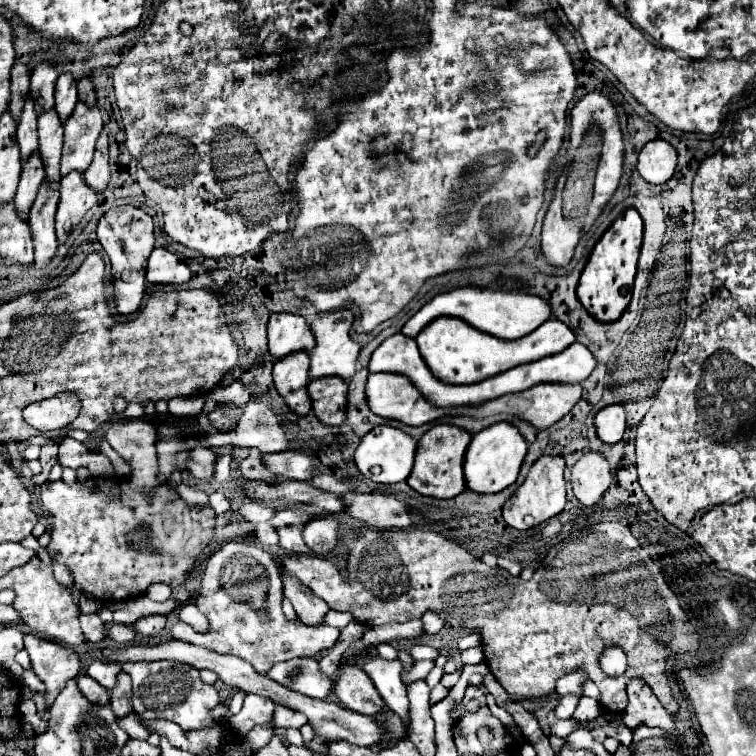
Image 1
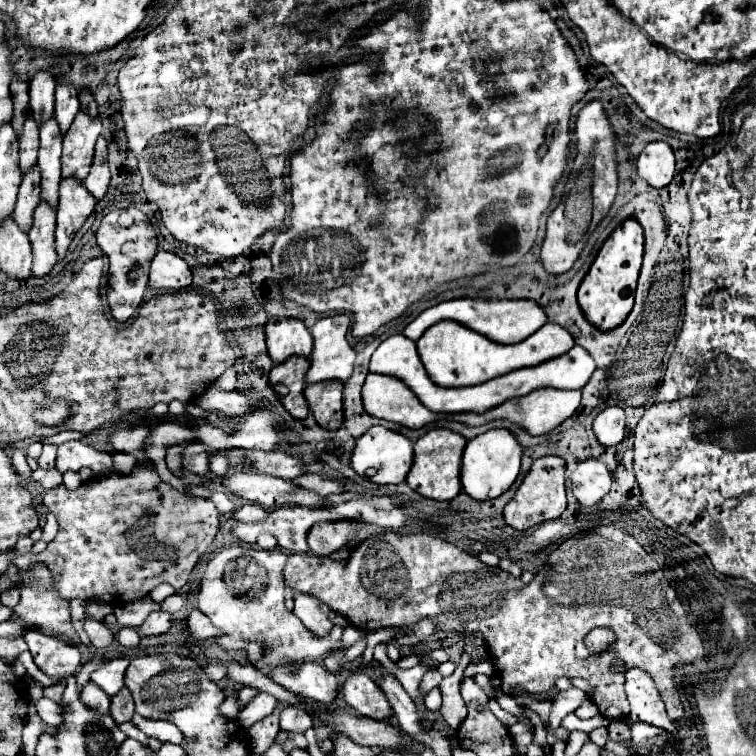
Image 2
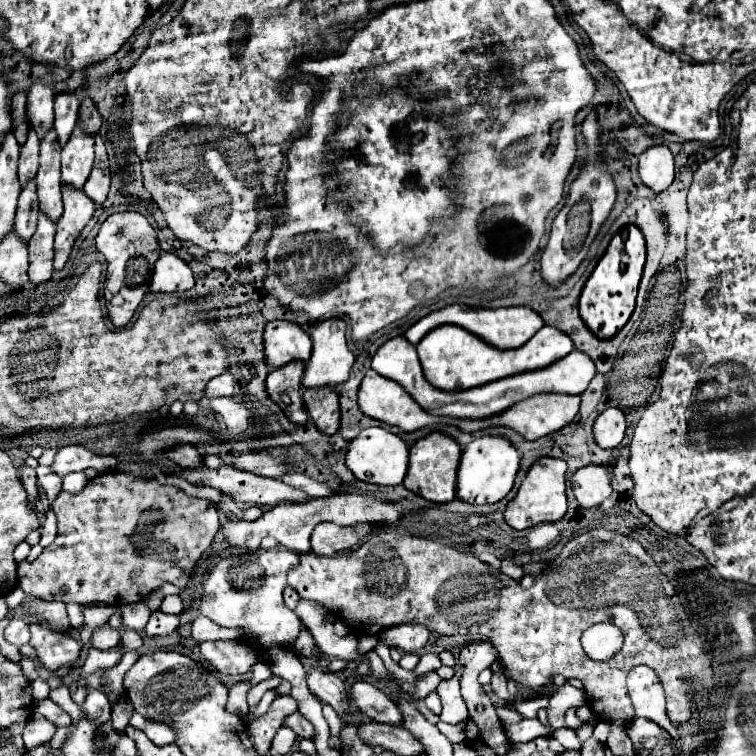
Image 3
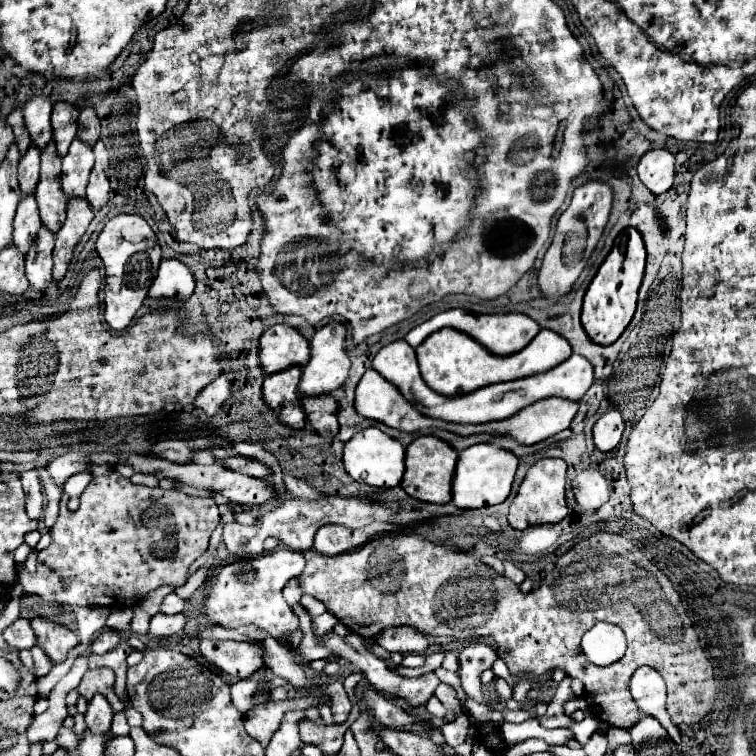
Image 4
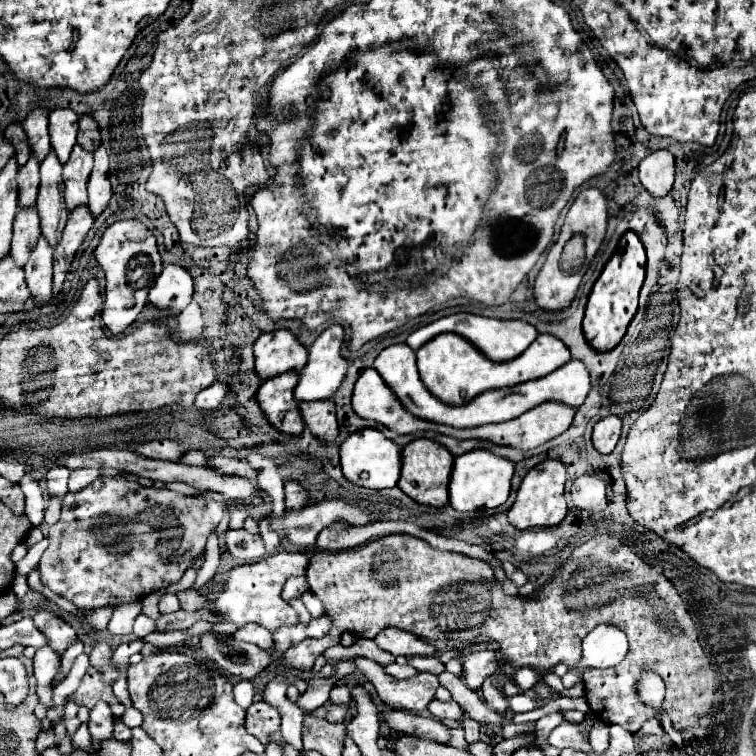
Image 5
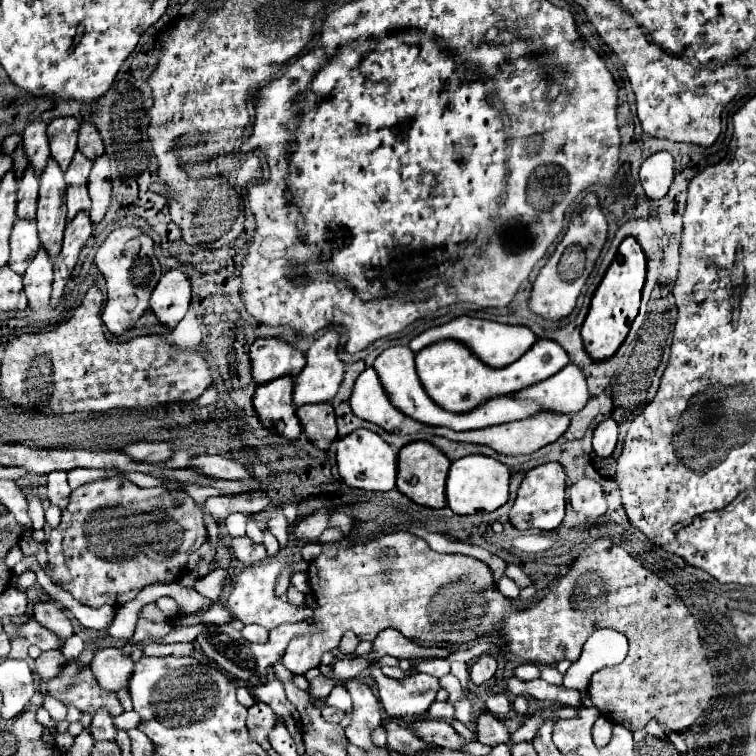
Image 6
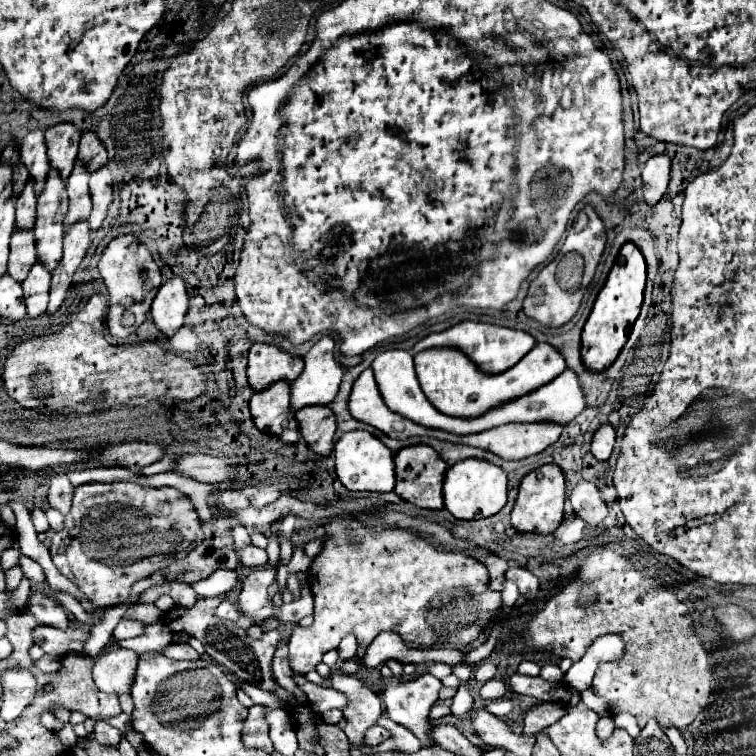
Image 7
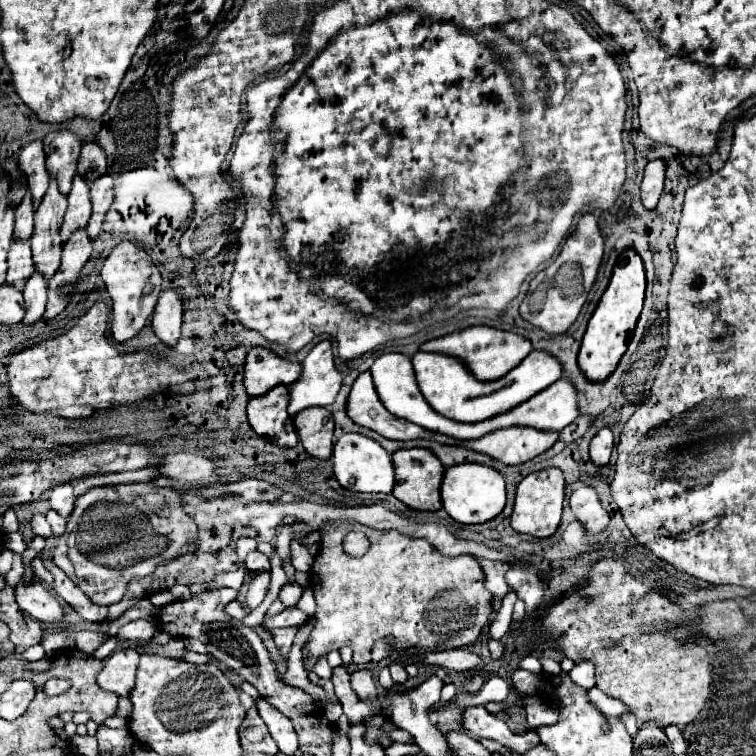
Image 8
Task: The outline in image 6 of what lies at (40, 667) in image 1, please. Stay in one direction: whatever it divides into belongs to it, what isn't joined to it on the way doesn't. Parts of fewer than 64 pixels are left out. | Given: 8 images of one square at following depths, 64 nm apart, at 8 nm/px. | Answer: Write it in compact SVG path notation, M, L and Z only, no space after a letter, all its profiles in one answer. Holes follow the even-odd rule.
M40 602L34 608L34 618L36 618L36 622L40 626L48 628L50 632L54 632L60 638L62 644L70 636L74 636L74 628L72 628L70 620L62 614L62 608L60 606L54 606L54 604L48 604L48 602Z

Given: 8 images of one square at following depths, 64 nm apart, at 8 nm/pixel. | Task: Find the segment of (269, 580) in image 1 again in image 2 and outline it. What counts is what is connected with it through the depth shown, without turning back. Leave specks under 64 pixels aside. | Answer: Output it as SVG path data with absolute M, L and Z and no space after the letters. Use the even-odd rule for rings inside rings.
M238 544L222 548L214 554L204 570L198 590L198 610L204 612L212 624L222 632L218 638L190 638L198 648L220 646L222 650L246 652L250 664L260 670L272 670L284 662L320 660L332 652L332 646L342 636L342 626L334 626L326 636L314 636L292 612L284 606L284 564L286 554L272 550L250 550ZM238 590L246 590L238 592ZM248 592L252 596L248 596Z

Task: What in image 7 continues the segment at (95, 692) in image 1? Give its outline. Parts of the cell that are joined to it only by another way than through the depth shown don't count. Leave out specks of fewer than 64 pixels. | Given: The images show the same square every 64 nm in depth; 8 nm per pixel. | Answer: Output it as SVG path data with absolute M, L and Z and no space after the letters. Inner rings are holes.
M104 718L102 720L96 720L96 726L94 726L94 738L100 742L100 744L108 744L108 746L116 746L120 740L122 740L122 732L112 728Z

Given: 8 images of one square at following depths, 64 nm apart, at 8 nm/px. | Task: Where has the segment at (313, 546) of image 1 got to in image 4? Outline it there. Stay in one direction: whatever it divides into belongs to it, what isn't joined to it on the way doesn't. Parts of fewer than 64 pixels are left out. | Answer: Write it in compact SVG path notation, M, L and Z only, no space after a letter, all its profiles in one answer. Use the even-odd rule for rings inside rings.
M374 522L366 528L344 528L344 526L334 526L334 524L326 524L322 528L318 528L316 536L314 536L314 550L326 556L336 556L348 550L354 550L362 544L366 544L372 536L382 534L382 532L396 532L402 526L398 524L390 524L390 522Z

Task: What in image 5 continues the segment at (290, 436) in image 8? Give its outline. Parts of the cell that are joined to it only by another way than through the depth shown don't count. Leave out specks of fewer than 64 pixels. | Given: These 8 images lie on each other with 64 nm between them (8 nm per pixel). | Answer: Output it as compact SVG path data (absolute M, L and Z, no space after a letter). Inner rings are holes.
M294 370L278 374L262 382L256 398L268 420L282 432L300 434L304 430L302 414L298 412L298 402L294 400L294 388L298 384L298 374Z

